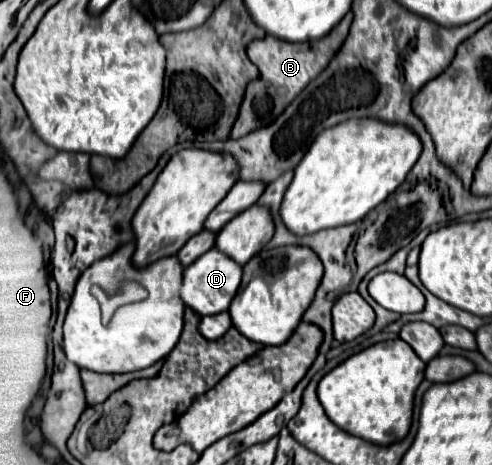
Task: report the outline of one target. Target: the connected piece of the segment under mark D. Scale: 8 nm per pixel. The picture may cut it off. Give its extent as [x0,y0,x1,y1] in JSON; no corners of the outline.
[181,248,241,316]

